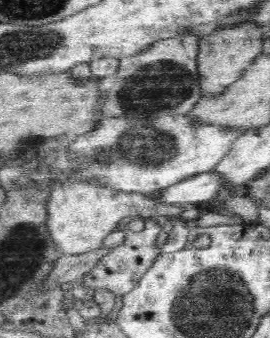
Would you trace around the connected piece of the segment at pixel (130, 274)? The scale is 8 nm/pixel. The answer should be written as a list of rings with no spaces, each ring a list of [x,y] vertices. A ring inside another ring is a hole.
[[[145,219],[145,226],[141,231],[132,231],[124,228],[125,240],[111,249],[80,282],[81,286],[95,290],[109,290],[115,296],[124,297],[141,281],[145,272],[152,266],[152,262],[161,255],[161,249],[156,245],[156,240],[162,228],[153,219]]]

